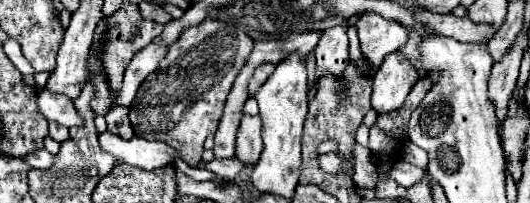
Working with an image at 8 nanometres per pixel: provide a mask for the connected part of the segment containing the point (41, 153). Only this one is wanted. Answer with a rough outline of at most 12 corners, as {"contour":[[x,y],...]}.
{"contour":[[45,148],[25,156],[31,168],[47,168],[53,154]]}

